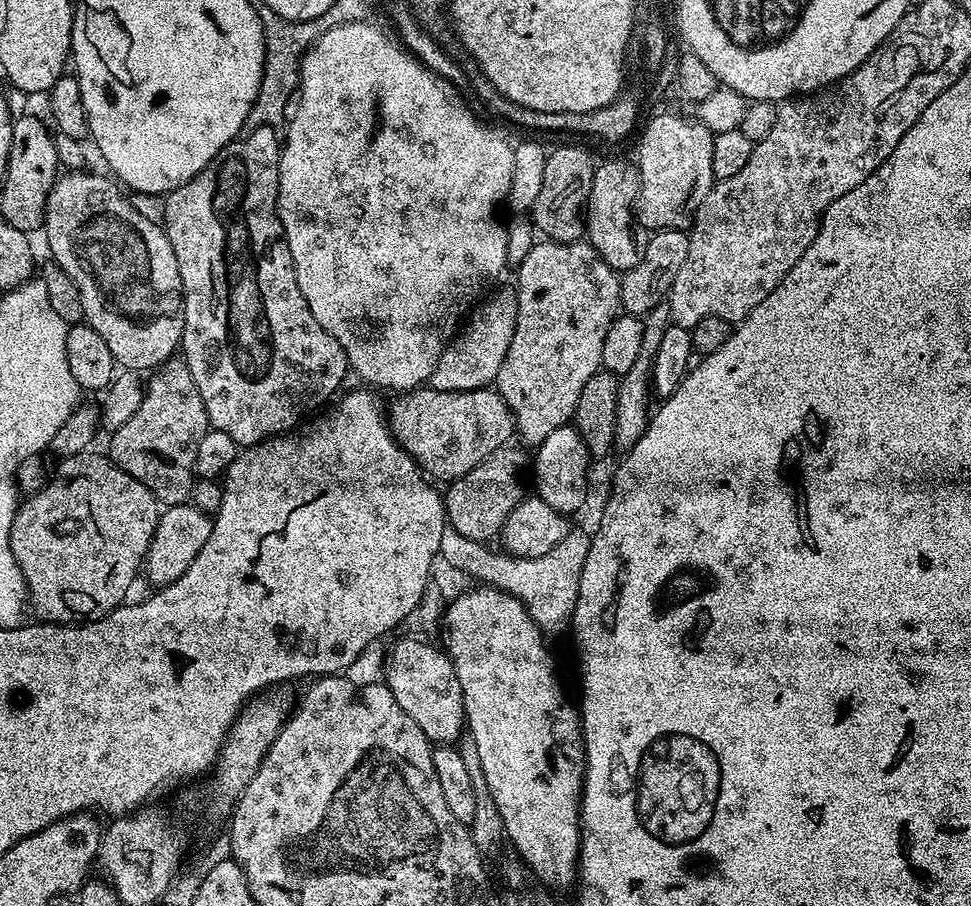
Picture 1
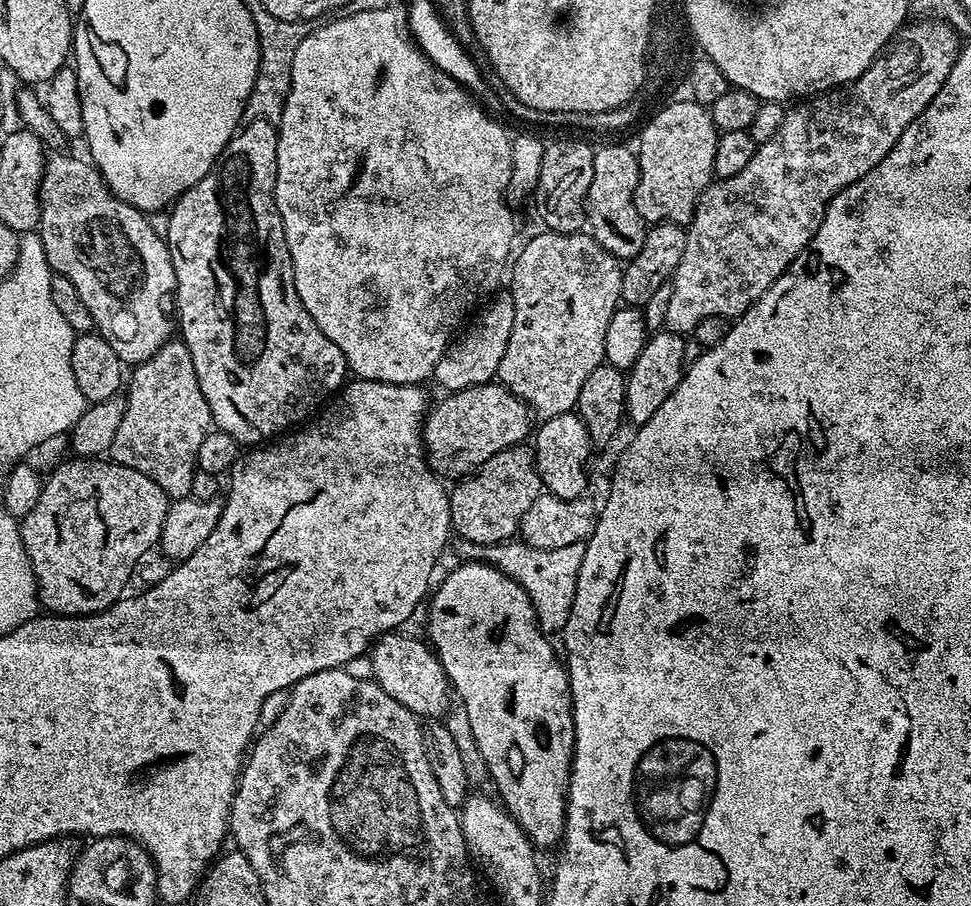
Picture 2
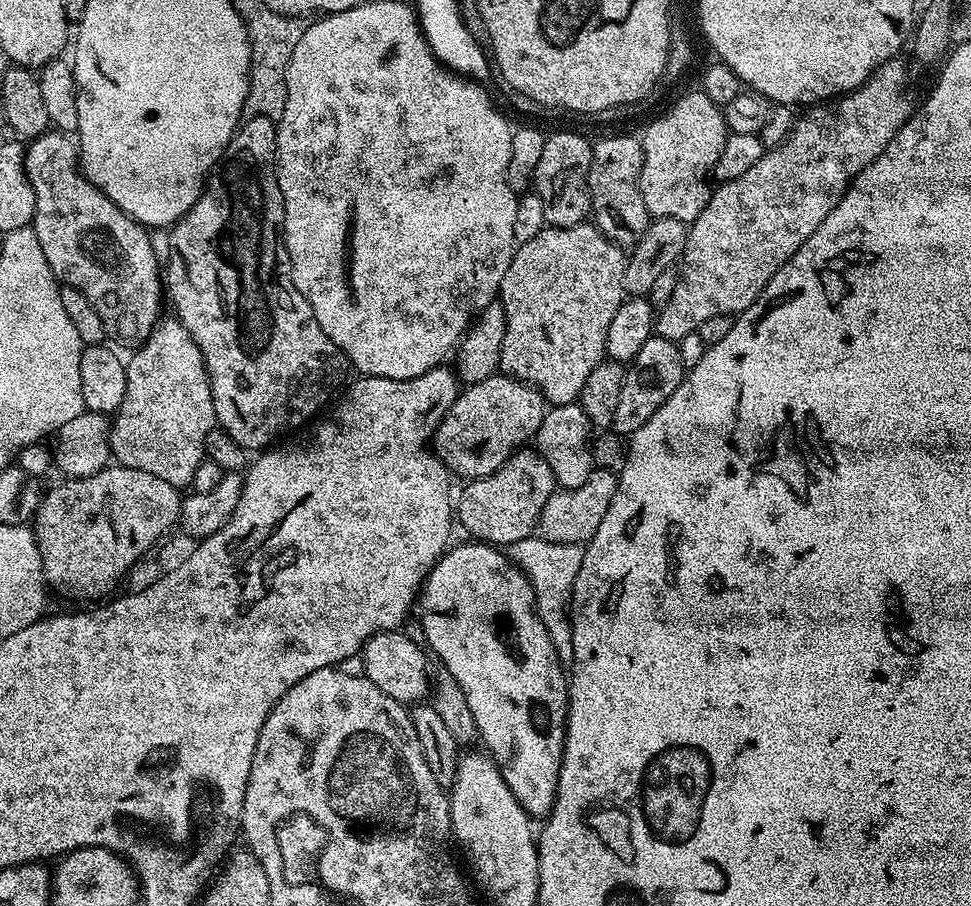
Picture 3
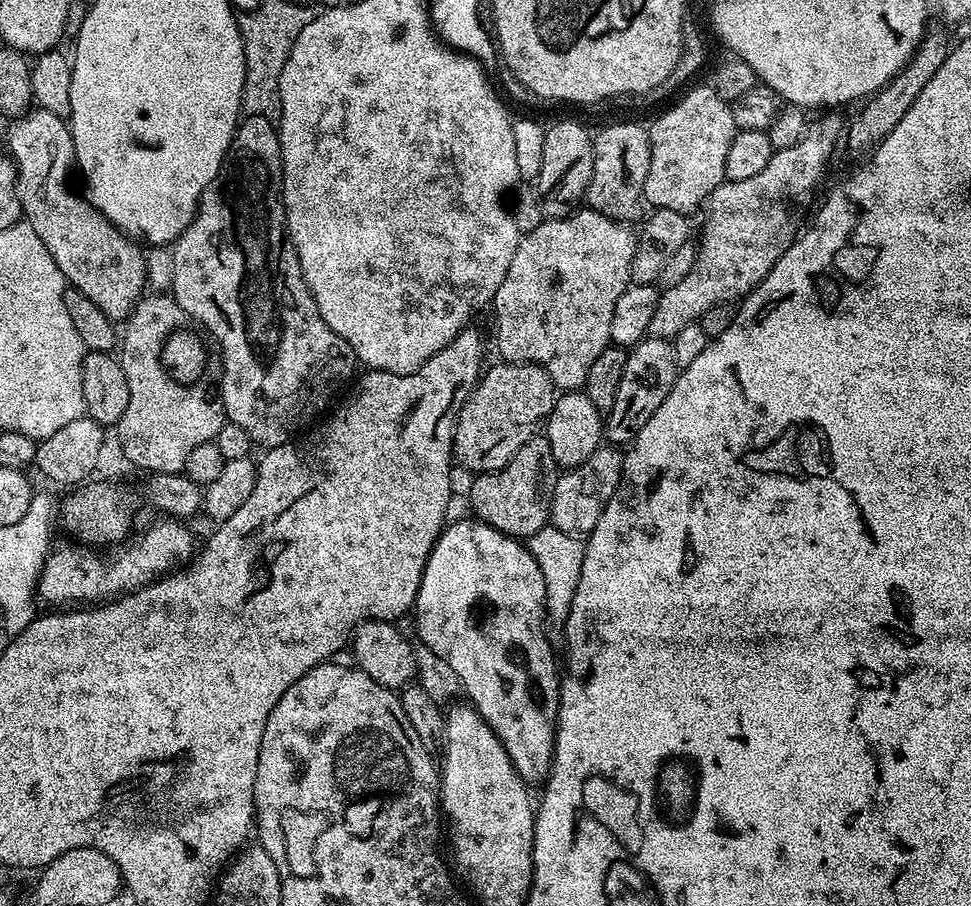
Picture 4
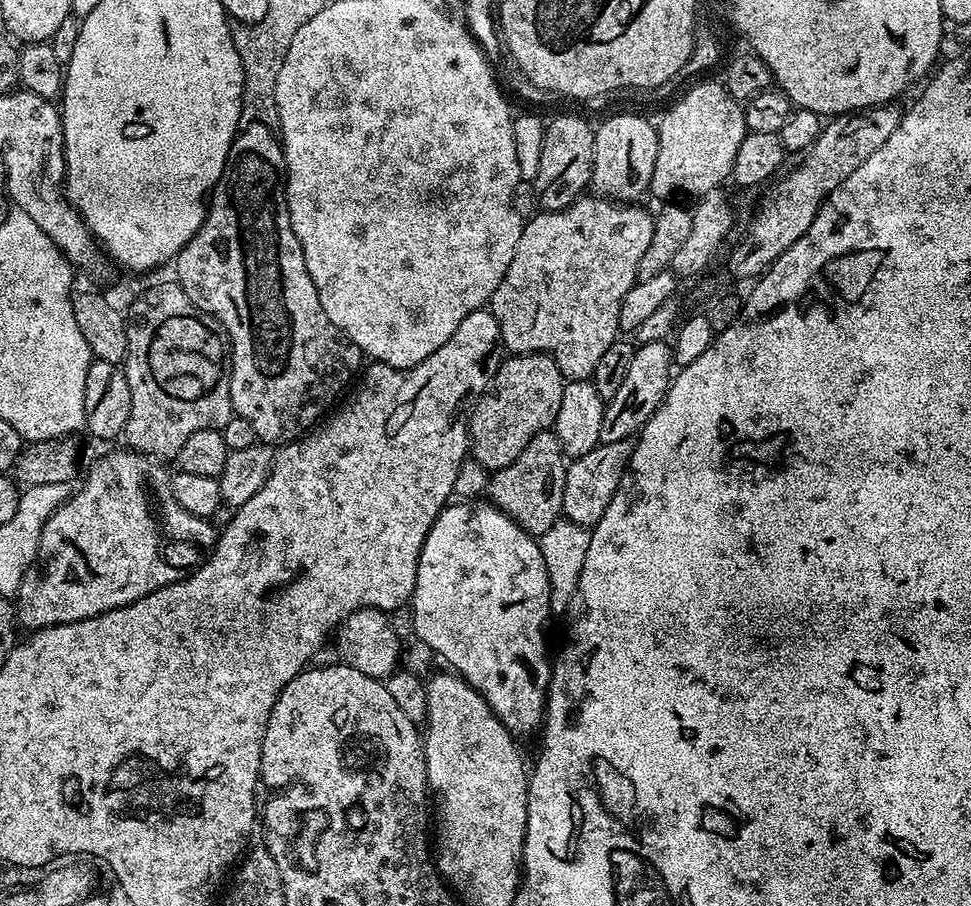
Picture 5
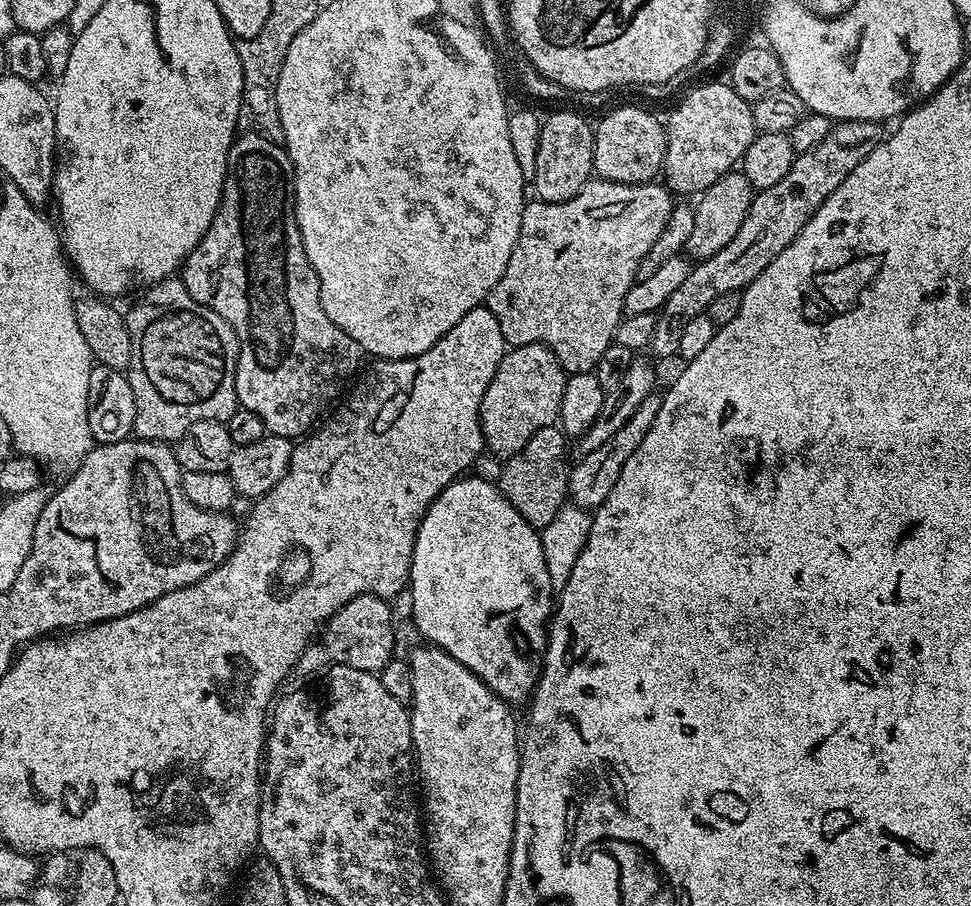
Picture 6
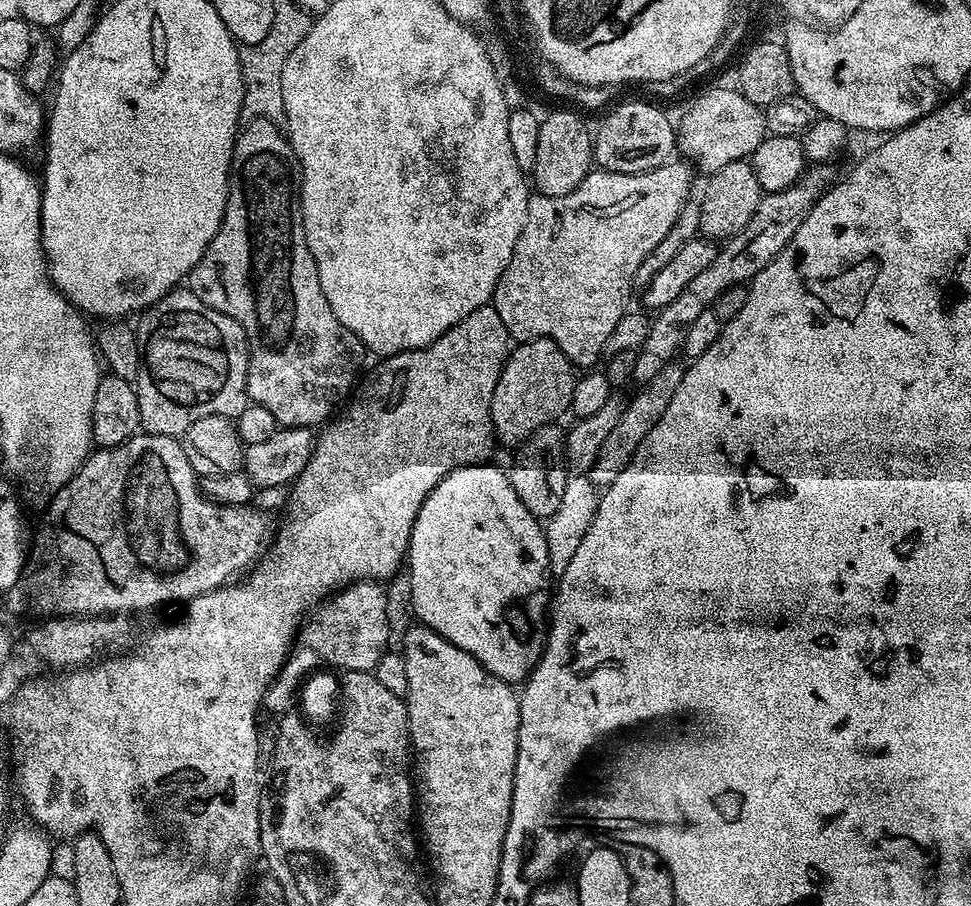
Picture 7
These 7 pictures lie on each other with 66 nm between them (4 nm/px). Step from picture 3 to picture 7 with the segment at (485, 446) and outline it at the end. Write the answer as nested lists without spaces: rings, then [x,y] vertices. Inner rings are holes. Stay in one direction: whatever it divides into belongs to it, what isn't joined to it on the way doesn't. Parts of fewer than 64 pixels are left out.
[[[543,336],[517,343],[509,351],[490,402],[492,429],[496,431],[497,441],[501,445],[520,446],[542,426],[557,423],[559,416],[571,409],[577,379],[574,366],[553,340]]]

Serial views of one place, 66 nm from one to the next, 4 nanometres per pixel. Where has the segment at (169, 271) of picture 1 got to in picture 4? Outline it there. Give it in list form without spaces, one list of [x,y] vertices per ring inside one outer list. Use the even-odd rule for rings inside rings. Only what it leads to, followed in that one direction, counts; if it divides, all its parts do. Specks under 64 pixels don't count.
[[[37,107],[10,124],[7,151],[16,161],[16,193],[20,196],[23,219],[34,226],[71,287],[86,294],[112,321],[127,321],[146,292],[141,245],[119,232],[93,204],[68,185],[72,172],[74,176],[76,155],[65,117]]]

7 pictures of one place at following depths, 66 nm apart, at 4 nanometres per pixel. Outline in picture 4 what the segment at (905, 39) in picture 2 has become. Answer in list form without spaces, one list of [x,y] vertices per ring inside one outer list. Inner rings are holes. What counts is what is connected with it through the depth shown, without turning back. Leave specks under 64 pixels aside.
[[[824,114],[821,120],[813,119],[808,129],[794,142],[794,146],[786,146],[786,150],[775,150],[770,158],[770,163],[762,169],[754,178],[745,178],[743,182],[730,182],[725,180],[719,184],[706,201],[708,213],[704,216],[704,229],[700,232],[694,270],[678,282],[678,286],[665,288],[658,298],[658,306],[654,310],[654,318],[650,318],[650,333],[660,340],[672,340],[679,334],[686,324],[699,321],[706,310],[710,310],[719,304],[730,304],[743,301],[749,292],[753,292],[770,274],[774,262],[782,258],[792,241],[798,235],[796,220],[788,216],[788,200],[800,200],[808,196],[820,184],[824,171],[828,168],[828,159],[836,148],[836,143],[842,140],[842,124],[836,114]]]

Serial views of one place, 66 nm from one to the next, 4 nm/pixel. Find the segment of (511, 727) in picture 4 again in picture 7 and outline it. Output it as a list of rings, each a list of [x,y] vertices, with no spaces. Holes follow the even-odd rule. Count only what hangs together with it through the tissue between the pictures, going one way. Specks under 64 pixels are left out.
[[[481,462],[456,468],[422,502],[422,510],[418,510],[412,537],[408,540],[408,555],[406,564],[412,567],[412,608],[423,627],[434,630],[442,638],[446,638],[454,646],[466,650],[488,672],[492,672],[498,678],[508,681],[516,686],[527,680],[528,673],[535,668],[540,656],[544,653],[544,641],[546,639],[546,617],[550,612],[550,593],[554,588],[554,577],[548,571],[548,555],[546,554],[546,538],[544,537],[544,524],[526,506],[522,506],[522,500],[518,494],[514,494],[514,486],[510,482],[507,472],[496,469],[491,462]]]

